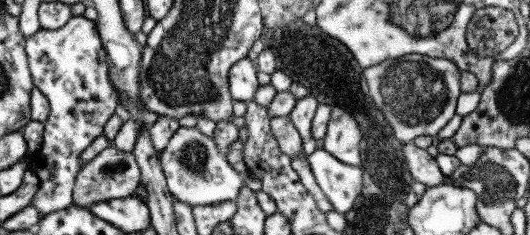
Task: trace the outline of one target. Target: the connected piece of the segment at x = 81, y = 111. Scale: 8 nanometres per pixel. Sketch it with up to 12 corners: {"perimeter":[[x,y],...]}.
{"perimeter":[[95,22],[24,44],[50,110],[32,168],[40,217],[73,204],[80,153],[120,104]]}

